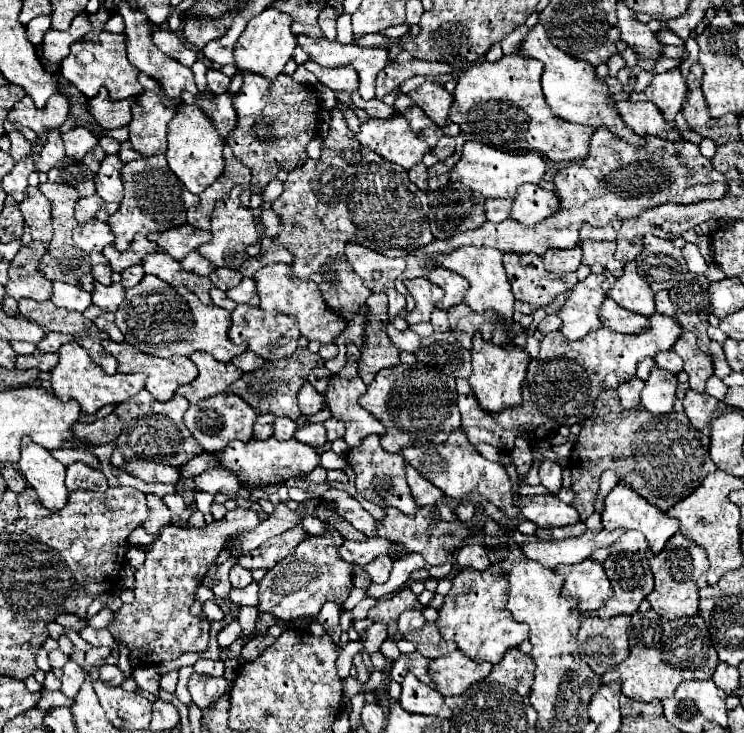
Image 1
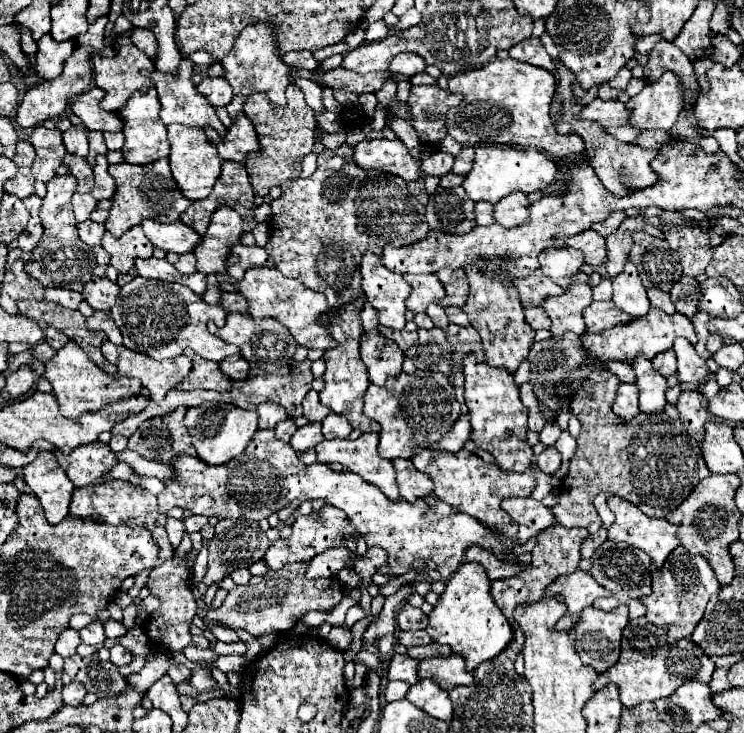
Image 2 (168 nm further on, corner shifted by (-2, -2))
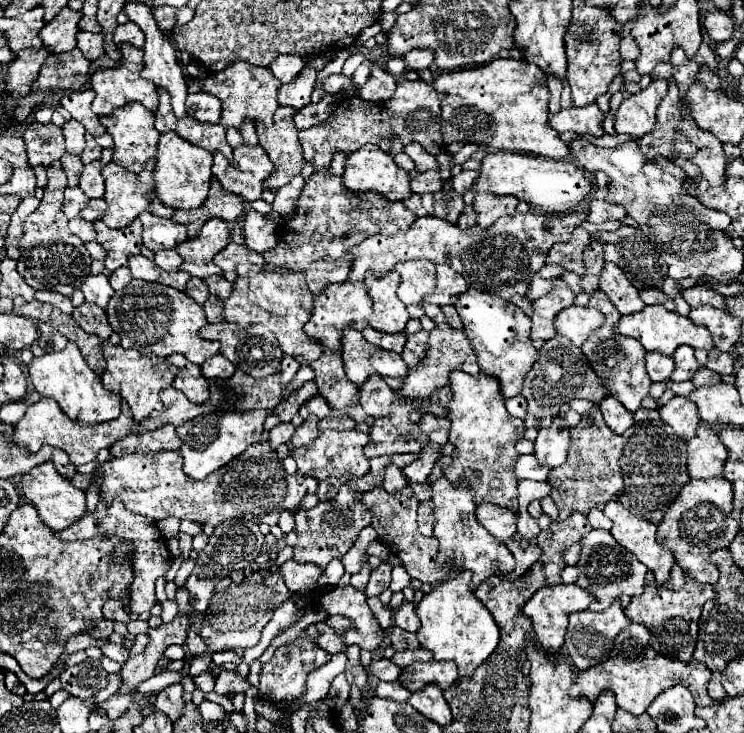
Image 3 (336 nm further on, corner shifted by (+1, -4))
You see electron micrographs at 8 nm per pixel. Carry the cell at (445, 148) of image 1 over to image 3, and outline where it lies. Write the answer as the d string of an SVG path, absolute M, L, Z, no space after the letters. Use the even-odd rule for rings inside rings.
M426 171L426 173L420 173L418 177L414 177L410 181L410 191L412 193L438 193L442 189L442 177L440 177L440 171Z

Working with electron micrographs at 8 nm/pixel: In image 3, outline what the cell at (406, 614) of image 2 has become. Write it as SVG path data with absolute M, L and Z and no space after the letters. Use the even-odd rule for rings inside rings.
M414 603L400 605L400 609L394 613L394 625L404 631L410 631L410 633L416 633L420 629L420 619L414 611Z

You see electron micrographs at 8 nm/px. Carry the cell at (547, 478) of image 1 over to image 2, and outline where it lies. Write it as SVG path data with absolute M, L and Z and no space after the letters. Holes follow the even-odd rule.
M547 447L541 455L537 455L535 463L539 465L539 469L547 475L555 475L559 471L559 465L561 465L561 455L555 447Z

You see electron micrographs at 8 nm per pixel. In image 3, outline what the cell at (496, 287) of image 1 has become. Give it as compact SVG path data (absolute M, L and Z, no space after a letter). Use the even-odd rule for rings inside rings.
M468 289L454 297L454 307L464 323L464 333L478 357L482 373L492 375L500 381L500 393L504 399L522 393L522 381L538 359L538 349L530 339L530 317L524 315L516 305L504 301L498 295L482 293L478 289Z

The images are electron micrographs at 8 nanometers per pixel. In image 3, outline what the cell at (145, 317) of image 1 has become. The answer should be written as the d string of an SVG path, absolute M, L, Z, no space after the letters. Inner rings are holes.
M132 279L124 289L112 295L106 313L110 327L120 335L120 345L124 349L136 349L142 355L168 357L172 353L182 353L188 361L202 365L220 349L220 343L198 337L200 327L206 325L204 309L184 291L172 289L168 285Z

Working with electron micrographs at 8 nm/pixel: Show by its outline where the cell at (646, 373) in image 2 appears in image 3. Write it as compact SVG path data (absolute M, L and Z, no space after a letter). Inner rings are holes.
M596 291L590 297L588 307L598 309L606 321L600 329L596 329L596 333L592 333L588 337L588 341L584 341L584 345L580 347L582 353L588 357L588 363L592 365L592 369L596 369L596 373L600 373L600 377L604 377L604 387L608 389L608 393L612 397L616 397L628 411L636 411L640 407L640 401L644 397L648 397L650 391L650 377L644 369L644 347L638 341L632 341L632 337L620 337L620 333L616 333L616 321L622 317L620 311L608 301L608 297L600 291ZM614 363L614 367L612 367Z

